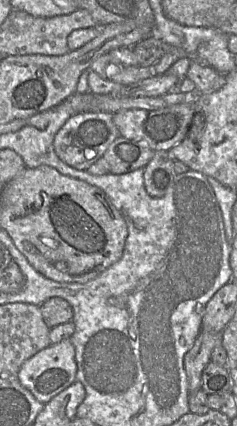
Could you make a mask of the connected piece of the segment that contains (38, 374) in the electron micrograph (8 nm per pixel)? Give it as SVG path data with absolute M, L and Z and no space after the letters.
M64 339L27 359L18 378L39 402L45 404L76 382L76 372L75 348L70 339Z

